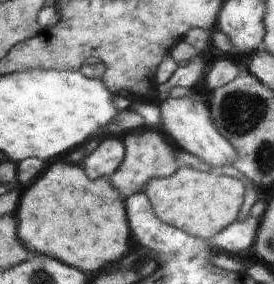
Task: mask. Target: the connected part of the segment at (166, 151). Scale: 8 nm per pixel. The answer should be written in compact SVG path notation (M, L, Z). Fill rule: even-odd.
M145 126L143 129L129 132L121 138L127 154L124 155L124 162L120 164L120 168L117 170L117 176L111 176L111 180L113 180L113 184L117 184L117 188L121 188L121 192L125 192L125 196L142 192L151 179L165 178L179 170L178 148L171 147L164 135L160 128Z

